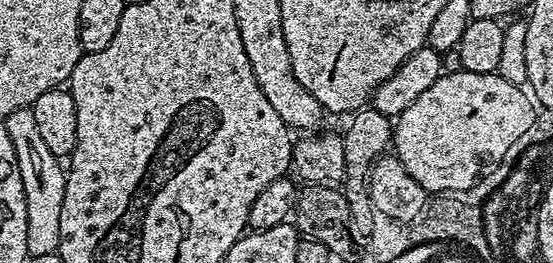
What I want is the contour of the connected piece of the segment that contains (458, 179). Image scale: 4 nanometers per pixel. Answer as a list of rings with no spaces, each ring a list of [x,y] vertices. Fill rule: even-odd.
[[[447,71],[393,121],[393,155],[427,193],[453,194],[463,187],[472,161],[501,156],[505,144],[517,145],[531,135],[536,104],[522,91],[497,72]]]

